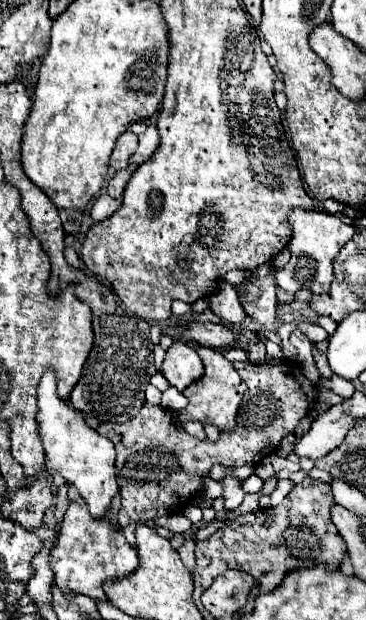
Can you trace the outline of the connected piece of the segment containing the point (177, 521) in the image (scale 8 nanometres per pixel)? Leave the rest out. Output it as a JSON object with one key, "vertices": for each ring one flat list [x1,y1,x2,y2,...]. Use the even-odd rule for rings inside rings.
{"vertices":[[170,514,154,520,158,527,164,527,173,533,184,533,190,529,192,522,182,514]]}

